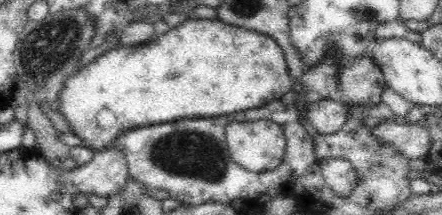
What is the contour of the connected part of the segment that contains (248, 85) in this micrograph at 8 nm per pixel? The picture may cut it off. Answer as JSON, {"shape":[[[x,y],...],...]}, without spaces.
{"shape":[[[195,19],[184,21],[171,28],[167,33],[156,33],[149,41],[135,45],[119,45],[119,47],[107,50],[104,54],[98,56],[93,63],[85,65],[85,67],[79,69],[75,75],[63,81],[63,85],[61,85],[61,89],[59,89],[59,95],[57,95],[57,105],[55,105],[55,109],[57,108],[61,115],[63,115],[63,118],[69,126],[69,131],[83,140],[82,146],[95,152],[97,150],[103,150],[105,147],[111,145],[116,137],[119,137],[119,135],[128,129],[167,123],[168,121],[177,121],[183,119],[183,117],[203,118],[213,117],[213,115],[234,114],[238,111],[245,111],[246,109],[263,107],[267,105],[267,103],[275,100],[288,99],[290,90],[291,76],[289,76],[283,52],[279,44],[277,44],[273,38],[267,36],[267,34],[231,26],[219,20]]]}

